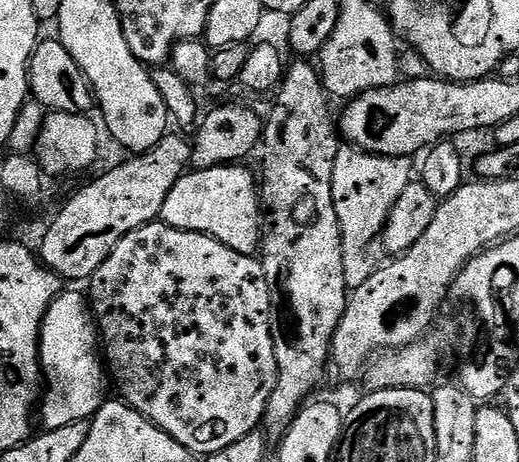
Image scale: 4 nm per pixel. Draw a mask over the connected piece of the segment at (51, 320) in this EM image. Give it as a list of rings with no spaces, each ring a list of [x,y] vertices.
[[[65,289],[56,295],[44,314],[40,329],[40,368],[46,385],[38,406],[44,430],[66,428],[66,424],[88,422],[96,417],[106,401],[106,366],[98,349],[98,331],[91,305],[83,293]]]

